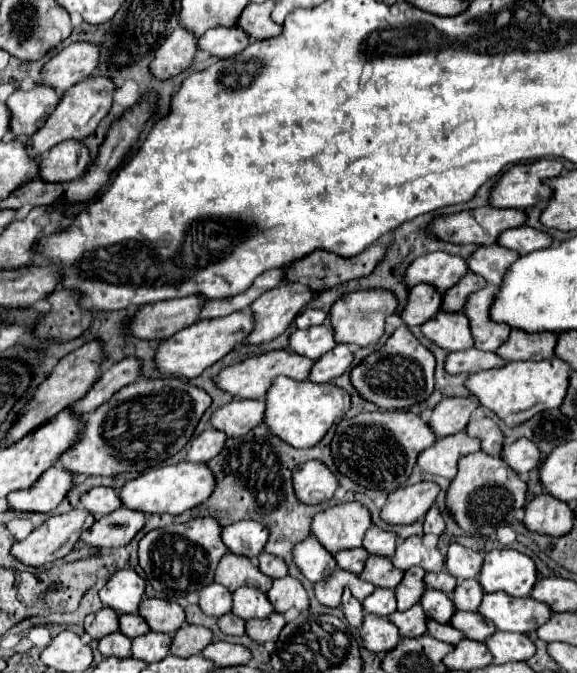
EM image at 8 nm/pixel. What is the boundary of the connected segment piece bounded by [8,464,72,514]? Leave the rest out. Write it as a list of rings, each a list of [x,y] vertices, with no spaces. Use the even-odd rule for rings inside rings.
[[[60,464],[48,468],[30,488],[8,496],[8,510],[14,512],[52,512],[72,488],[72,474]]]

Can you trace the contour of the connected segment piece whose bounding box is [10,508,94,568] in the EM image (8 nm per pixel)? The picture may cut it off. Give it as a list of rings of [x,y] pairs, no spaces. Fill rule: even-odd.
[[[84,508],[80,510],[72,510],[68,514],[60,514],[60,516],[52,516],[48,518],[42,526],[38,526],[36,530],[30,532],[28,538],[24,538],[22,542],[16,542],[12,548],[10,548],[10,556],[16,558],[18,562],[22,562],[24,566],[44,566],[44,564],[50,564],[58,558],[64,558],[66,554],[70,554],[72,546],[78,542],[80,534],[84,530],[88,530],[94,522],[94,516],[90,516],[90,512],[84,512]]]

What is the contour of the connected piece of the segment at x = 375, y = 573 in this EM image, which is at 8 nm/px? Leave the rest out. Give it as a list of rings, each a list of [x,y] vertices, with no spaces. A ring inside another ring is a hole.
[[[370,556],[366,560],[366,568],[360,572],[362,580],[374,584],[376,588],[390,588],[390,590],[394,590],[400,584],[402,576],[404,572],[394,568],[392,562],[382,556]]]

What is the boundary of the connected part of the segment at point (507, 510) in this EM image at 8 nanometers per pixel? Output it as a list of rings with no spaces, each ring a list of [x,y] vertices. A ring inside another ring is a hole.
[[[474,452],[458,460],[458,474],[450,482],[446,492],[446,506],[456,520],[456,524],[468,536],[490,538],[500,526],[512,524],[516,512],[526,504],[526,482],[522,482],[500,458],[488,456],[484,452]],[[506,468],[506,476],[496,476],[496,470]]]

